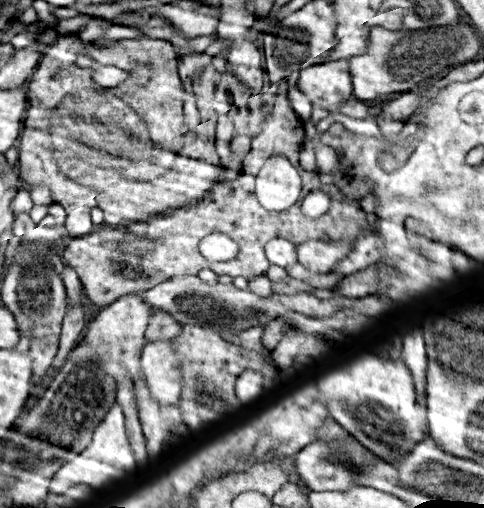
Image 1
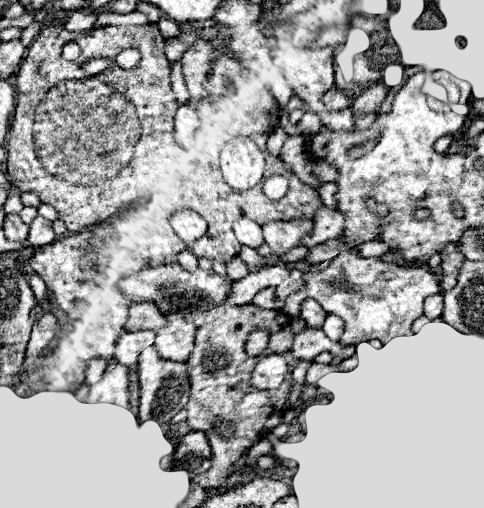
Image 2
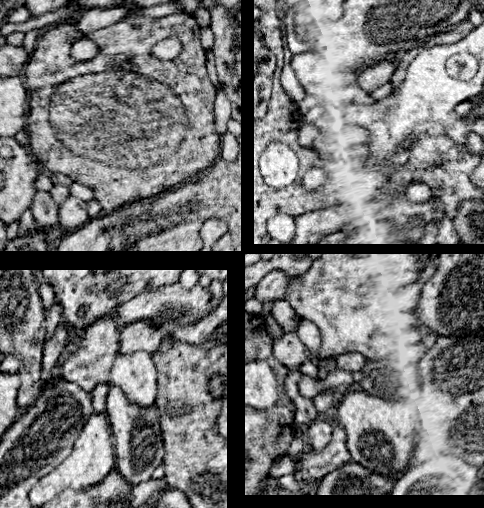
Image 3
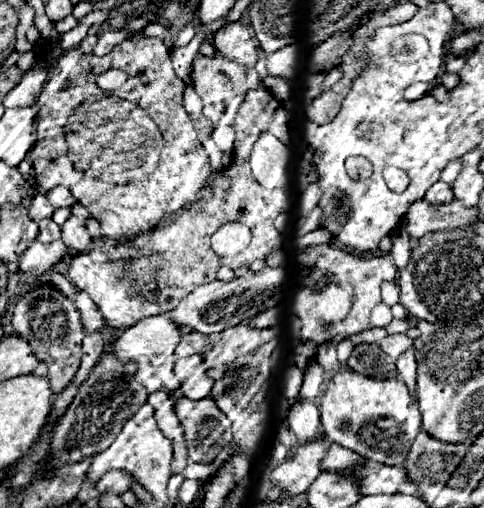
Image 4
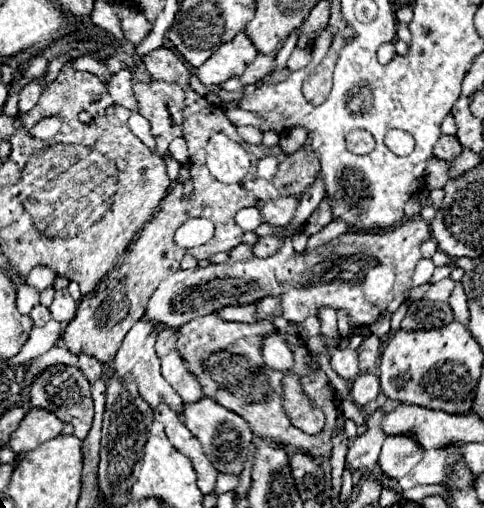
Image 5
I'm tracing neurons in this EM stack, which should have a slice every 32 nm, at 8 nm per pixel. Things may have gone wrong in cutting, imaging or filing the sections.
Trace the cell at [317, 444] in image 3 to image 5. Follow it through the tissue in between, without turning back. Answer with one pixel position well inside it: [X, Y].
[366, 388]

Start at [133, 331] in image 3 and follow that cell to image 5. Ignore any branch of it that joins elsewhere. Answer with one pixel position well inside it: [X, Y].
[167, 341]

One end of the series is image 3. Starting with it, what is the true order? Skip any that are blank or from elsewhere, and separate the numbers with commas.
3, 2, 1, 4, 5

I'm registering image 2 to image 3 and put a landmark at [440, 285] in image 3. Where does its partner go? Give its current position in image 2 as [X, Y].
[459, 294]

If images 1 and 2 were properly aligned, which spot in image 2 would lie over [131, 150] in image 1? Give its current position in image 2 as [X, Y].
[117, 134]

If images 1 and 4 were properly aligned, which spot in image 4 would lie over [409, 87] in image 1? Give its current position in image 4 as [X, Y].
[321, 39]

